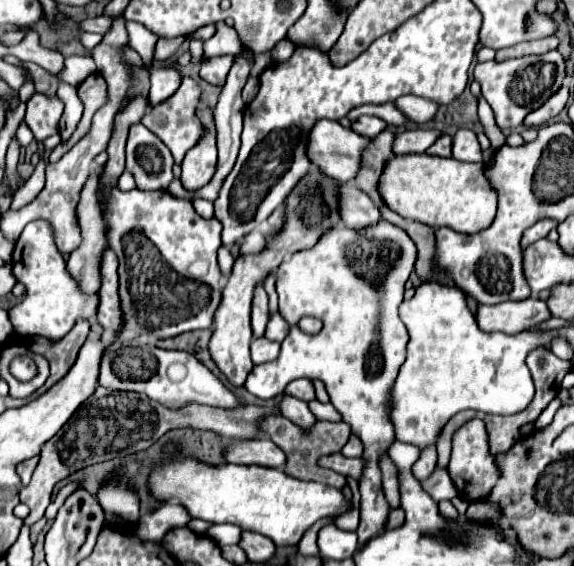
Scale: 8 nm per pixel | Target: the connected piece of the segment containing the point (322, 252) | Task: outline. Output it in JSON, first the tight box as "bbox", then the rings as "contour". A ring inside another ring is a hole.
{"bbox":[245,220,417,548],"contour":[[[385,220],[359,232],[333,228],[325,232],[313,248],[295,252],[277,270],[279,312],[289,322],[291,332],[281,342],[279,358],[255,366],[245,382],[245,388],[261,400],[281,396],[287,384],[297,378],[325,382],[331,404],[363,442],[361,458],[365,462],[359,478],[361,520],[357,526],[359,548],[385,532],[387,512],[391,512],[383,494],[379,458],[387,454],[387,448],[391,448],[395,440],[389,404],[391,386],[405,360],[407,346],[407,328],[399,320],[397,310],[403,302],[405,282],[415,258],[417,250],[407,232]],[[303,316],[319,318],[323,322],[321,332],[315,336],[301,332],[297,322]]]}

